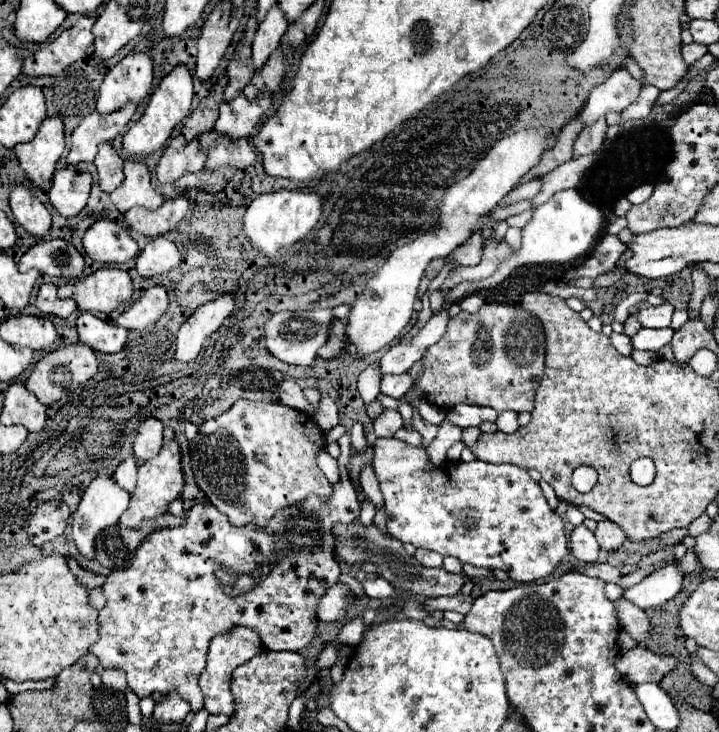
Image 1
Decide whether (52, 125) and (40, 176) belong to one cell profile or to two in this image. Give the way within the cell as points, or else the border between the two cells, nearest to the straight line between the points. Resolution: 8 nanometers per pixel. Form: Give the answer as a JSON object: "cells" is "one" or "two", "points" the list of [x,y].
{"cells":"one","points":[[48,147]]}

